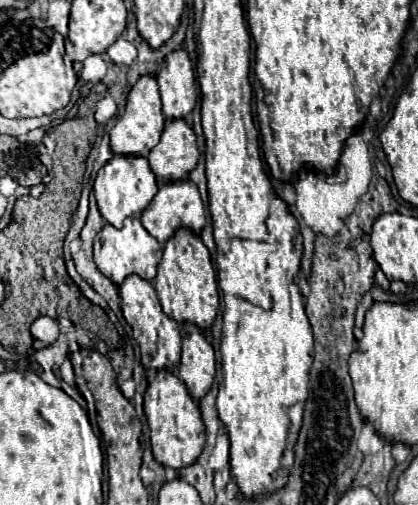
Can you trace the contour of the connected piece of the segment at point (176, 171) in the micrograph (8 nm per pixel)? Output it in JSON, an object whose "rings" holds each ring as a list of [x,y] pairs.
{"rings":[[[176,119],[166,123],[160,143],[148,155],[148,163],[158,185],[168,185],[186,179],[196,167],[198,157],[194,131],[184,119]]]}

